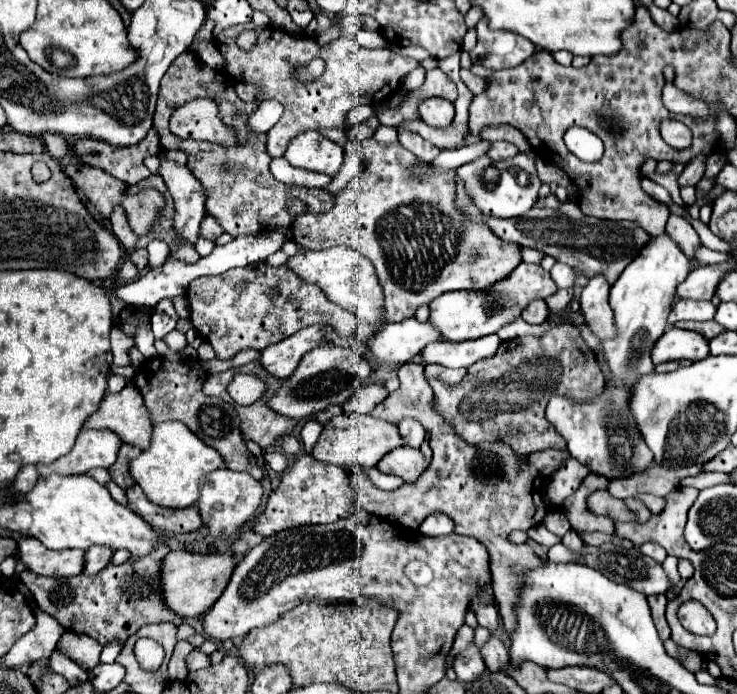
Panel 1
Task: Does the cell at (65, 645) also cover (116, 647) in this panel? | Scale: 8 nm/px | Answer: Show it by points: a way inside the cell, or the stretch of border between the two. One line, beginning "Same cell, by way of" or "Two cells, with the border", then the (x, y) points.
Two cells, with the border (99, 663), (99, 659), (101, 656), (101, 647)

